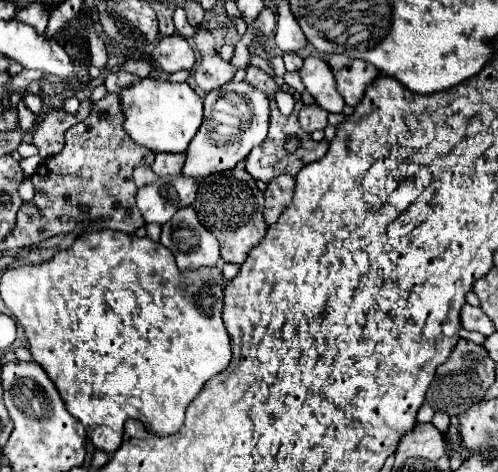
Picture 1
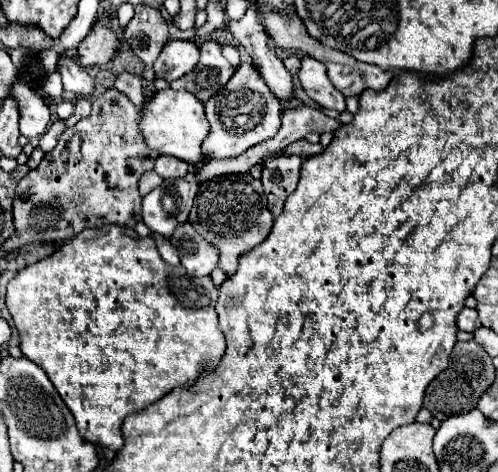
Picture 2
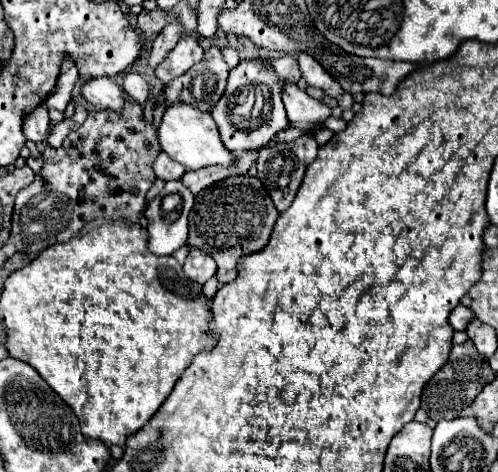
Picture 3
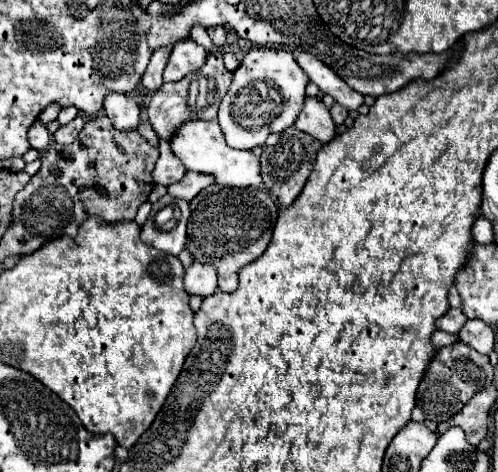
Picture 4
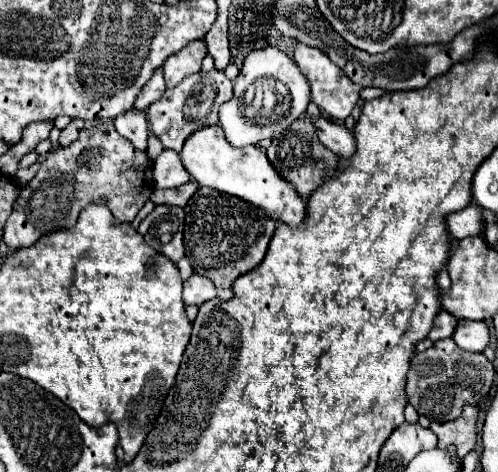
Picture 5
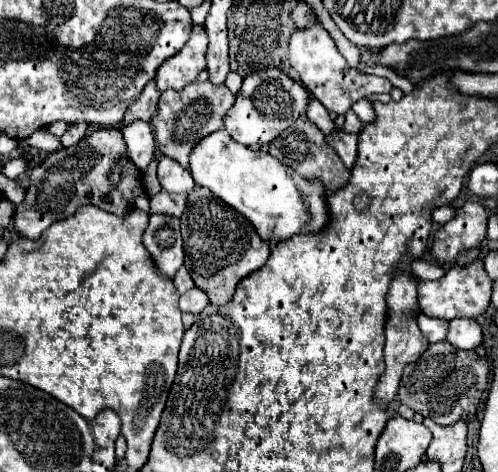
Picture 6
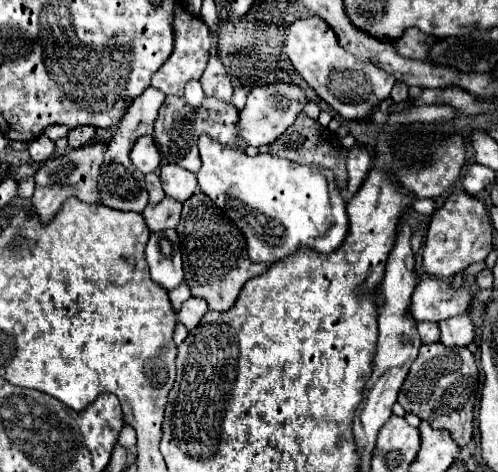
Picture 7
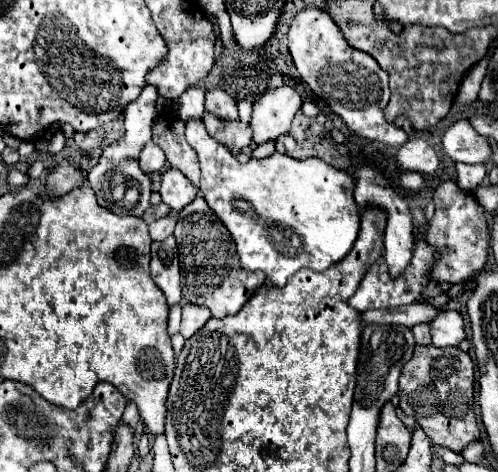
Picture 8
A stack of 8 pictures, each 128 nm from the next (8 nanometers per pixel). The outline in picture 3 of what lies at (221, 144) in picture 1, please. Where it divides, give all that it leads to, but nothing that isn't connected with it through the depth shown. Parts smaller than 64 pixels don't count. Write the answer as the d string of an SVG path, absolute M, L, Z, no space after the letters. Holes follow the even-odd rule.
M290 54L272 60L242 60L236 68L232 68L226 92L216 108L212 108L212 118L218 124L224 146L234 154L240 154L244 150L260 150L278 130L284 130L288 126L288 118L282 104L282 88L284 84L298 84L298 80L298 62Z

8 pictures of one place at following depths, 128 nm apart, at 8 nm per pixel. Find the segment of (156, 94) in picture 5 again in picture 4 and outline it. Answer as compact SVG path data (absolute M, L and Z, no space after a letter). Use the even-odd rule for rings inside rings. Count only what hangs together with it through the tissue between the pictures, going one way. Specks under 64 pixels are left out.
M168 46L168 48L158 48L158 50L152 54L150 64L148 64L148 68L146 68L144 76L142 76L142 92L144 92L146 96L150 96L152 92L158 92L158 90L162 88L162 84L164 84L162 72L164 72L164 66L166 66L166 62L168 62L170 52L172 52L172 48Z

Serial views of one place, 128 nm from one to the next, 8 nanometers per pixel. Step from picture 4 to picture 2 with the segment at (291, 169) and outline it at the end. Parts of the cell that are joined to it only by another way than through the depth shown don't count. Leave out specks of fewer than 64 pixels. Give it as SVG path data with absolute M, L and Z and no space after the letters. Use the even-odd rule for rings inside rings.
M274 156L264 164L262 184L272 216L280 216L286 198L296 190L302 162L302 156Z

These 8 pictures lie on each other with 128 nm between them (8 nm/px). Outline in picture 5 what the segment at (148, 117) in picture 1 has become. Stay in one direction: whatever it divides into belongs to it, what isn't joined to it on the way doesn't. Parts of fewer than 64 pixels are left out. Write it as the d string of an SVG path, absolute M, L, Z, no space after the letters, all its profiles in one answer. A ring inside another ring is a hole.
M220 124L202 128L194 132L182 148L182 164L190 172L190 176L200 184L214 188L218 192L236 196L260 210L264 210L266 216L270 216L276 222L298 226L306 216L306 200L298 196L292 182L278 176L278 172L272 168L268 156L258 146L246 146L246 148L232 148L228 140L224 138L224 132Z

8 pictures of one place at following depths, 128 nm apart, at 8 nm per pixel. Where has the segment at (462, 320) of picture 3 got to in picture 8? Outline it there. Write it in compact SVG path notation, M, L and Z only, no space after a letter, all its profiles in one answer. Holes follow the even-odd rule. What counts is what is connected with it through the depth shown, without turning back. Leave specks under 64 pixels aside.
M428 324L412 326L412 334L416 338L416 344L430 344L430 328L428 328Z

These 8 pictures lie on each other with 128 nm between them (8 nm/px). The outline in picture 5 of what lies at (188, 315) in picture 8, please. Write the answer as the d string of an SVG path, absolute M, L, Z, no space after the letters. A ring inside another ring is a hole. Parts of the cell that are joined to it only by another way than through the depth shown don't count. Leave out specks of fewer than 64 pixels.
M194 274L190 280L184 282L182 300L186 306L202 306L204 302L208 302L212 298L216 298L216 288L208 278Z

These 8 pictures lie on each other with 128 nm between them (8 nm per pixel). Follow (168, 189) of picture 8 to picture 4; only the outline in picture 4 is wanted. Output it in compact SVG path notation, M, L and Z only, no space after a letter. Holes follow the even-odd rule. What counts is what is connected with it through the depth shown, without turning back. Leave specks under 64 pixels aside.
M160 138L159 140L159 158L156 160L156 168L152 172L154 182L160 186L170 186L182 180L182 176L186 174L186 168L180 160L176 160L170 144L166 144L166 140Z

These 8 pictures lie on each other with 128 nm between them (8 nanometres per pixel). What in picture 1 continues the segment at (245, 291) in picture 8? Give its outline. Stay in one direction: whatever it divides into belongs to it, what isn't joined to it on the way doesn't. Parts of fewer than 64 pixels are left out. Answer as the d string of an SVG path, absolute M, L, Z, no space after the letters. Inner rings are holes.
M234 168L212 176L196 178L198 196L194 202L196 216L208 232L216 236L222 248L222 258L230 264L244 264L248 252L264 238L268 224L264 224L264 198L256 186L256 180L248 178L246 170Z

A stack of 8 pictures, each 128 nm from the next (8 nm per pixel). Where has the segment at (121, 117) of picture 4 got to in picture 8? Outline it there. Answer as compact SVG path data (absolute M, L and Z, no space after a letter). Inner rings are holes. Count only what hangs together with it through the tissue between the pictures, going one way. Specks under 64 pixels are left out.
M148 142L144 146L144 150L140 152L140 168L146 174L166 170L166 156L164 156L164 152L160 152L160 146L156 146L152 142Z

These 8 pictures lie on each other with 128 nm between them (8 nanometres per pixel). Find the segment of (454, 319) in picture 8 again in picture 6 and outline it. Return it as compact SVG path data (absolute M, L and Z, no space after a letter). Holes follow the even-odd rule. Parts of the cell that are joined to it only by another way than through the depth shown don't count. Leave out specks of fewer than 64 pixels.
M468 318L450 320L450 328L448 328L446 340L454 348L474 350L476 346L482 344L482 330L480 330L480 326L478 326L476 320L468 320Z

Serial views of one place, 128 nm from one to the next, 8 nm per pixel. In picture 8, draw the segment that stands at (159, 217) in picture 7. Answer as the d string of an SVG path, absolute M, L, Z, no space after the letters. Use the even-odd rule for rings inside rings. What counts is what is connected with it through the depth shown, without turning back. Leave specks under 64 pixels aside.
M166 216L166 218L152 222L150 224L150 238L152 240L166 240L168 236L174 234L174 224L176 224L176 216Z

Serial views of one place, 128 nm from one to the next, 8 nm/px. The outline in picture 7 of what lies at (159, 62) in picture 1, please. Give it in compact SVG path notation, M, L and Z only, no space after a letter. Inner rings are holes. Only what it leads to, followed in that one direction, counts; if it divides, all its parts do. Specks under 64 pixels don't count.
M176 2L172 24L174 24L174 50L172 50L170 58L162 64L162 68L152 76L152 86L162 90L166 96L182 96L186 82L198 80L202 76L202 72L208 64L212 38L210 38L208 26L202 22L202 18L192 16L180 2Z

